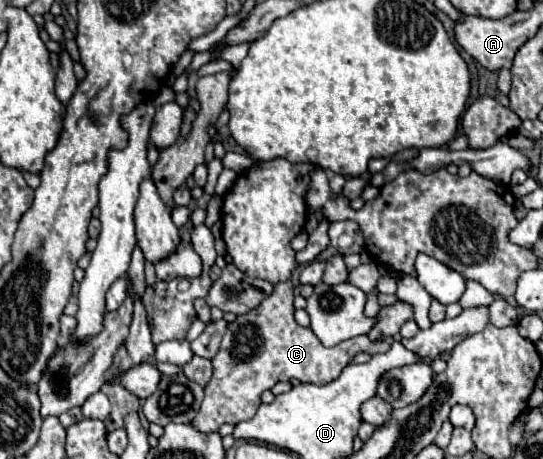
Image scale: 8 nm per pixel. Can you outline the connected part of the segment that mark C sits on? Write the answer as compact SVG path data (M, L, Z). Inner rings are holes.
M290 281L278 283L274 291L256 309L238 315L236 321L228 325L222 339L222 347L212 359L214 375L204 389L206 395L202 407L196 419L192 421L202 433L218 431L222 423L236 425L240 421L250 419L260 405L260 393L272 389L278 381L332 381L340 375L340 369L344 369L344 365L348 365L348 361L358 353L384 353L390 347L388 343L372 343L366 335L352 337L334 347L320 345L320 341L316 341L316 335L310 329L300 327L294 321L292 291L294 287Z

